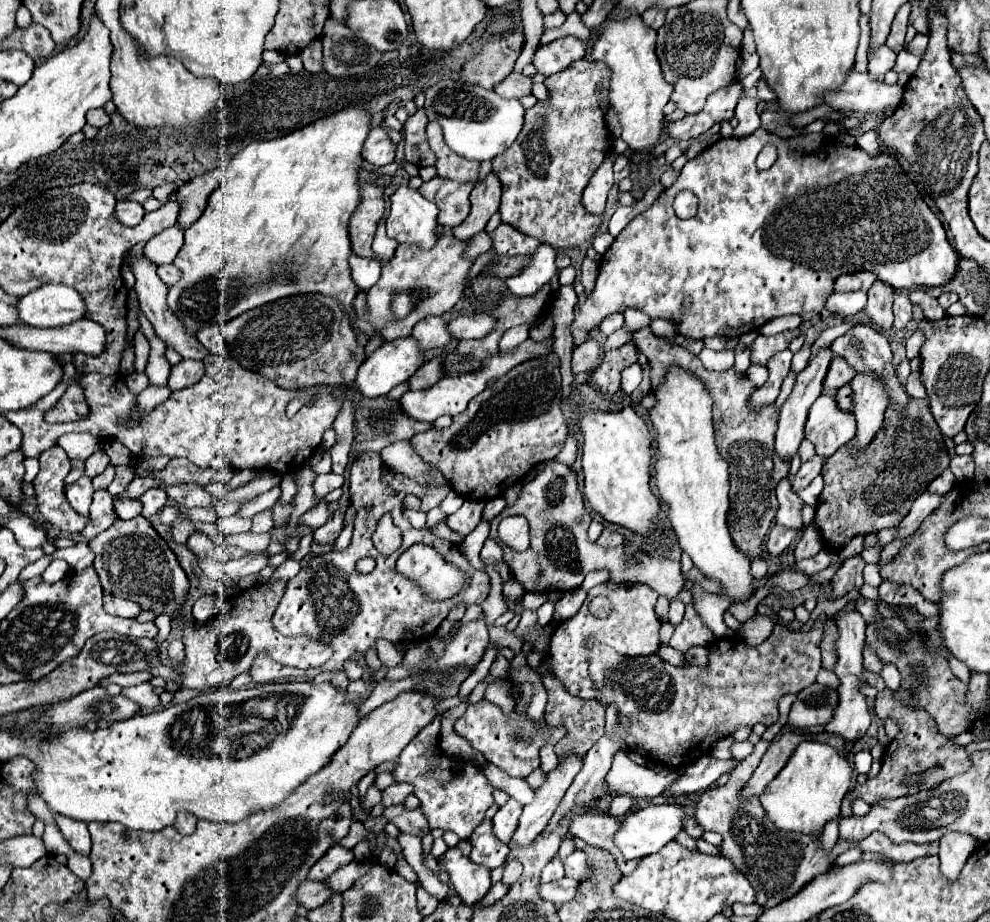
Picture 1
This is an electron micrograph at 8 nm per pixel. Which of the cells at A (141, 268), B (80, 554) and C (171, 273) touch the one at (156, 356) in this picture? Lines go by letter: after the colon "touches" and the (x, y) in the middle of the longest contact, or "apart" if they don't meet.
A: touches (153, 327)
B: apart
C: apart

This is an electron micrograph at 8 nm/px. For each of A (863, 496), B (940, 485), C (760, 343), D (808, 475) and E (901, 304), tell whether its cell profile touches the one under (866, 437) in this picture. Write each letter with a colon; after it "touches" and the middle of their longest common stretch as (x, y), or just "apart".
A: touches (873, 438)
B: apart
C: apart
D: apart
E: apart

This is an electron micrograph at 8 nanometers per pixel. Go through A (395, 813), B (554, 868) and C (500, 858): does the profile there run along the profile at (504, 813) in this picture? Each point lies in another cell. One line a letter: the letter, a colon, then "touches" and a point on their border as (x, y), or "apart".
A: apart
B: apart
C: touches (496, 835)

